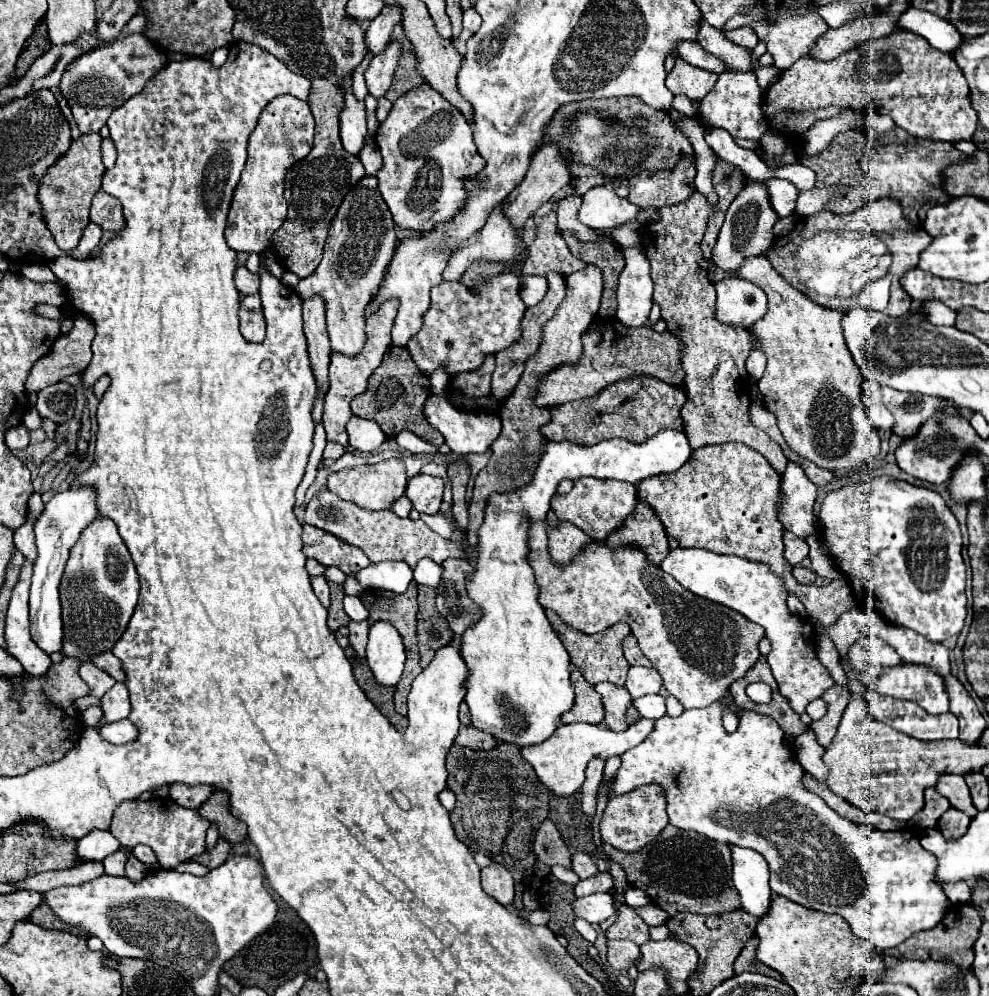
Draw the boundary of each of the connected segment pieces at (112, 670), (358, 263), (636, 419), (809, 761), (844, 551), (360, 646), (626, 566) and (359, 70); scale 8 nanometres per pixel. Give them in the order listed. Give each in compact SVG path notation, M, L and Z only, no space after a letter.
M106 652L106 654L98 654L98 658L92 660L98 668L102 668L104 672L108 672L116 682L124 682L126 680L126 672L122 668L122 662L112 654L112 652Z
M364 176L356 182L342 200L324 246L324 258L316 272L300 280L296 292L300 298L322 294L326 300L326 320L332 352L342 352L350 358L358 356L366 344L366 322L362 310L366 302L376 294L382 274L394 254L398 238L394 234L394 222L390 210L380 196L374 176Z
M636 374L600 390L596 396L550 406L552 420L540 428L548 440L570 440L584 446L598 444L610 438L624 438L632 444L642 444L660 430L682 430L680 410L686 404L686 392L670 386L654 376Z
M808 726L808 730L800 736L796 736L794 740L794 752L796 752L796 760L802 764L802 768L806 772L810 772L812 776L816 776L820 782L824 782L828 770L822 762L822 754L824 748L818 744L814 730Z
M890 478L846 484L824 496L818 524L820 538L828 546L838 570L848 578L860 608L866 608L866 602L874 602L874 610L890 624L910 628L932 642L958 636L966 618L962 532L956 516L936 490Z
M362 620L362 622L350 622L350 624L348 624L348 628L350 628L350 636L348 636L348 638L350 638L352 648L358 652L358 656L364 656L370 624L368 624L366 620Z
M540 522L530 528L530 550L532 552L528 560L540 586L538 600L542 608L554 610L562 618L562 622L584 634L602 632L616 622L630 624L630 630L640 644L640 650L652 662L654 670L658 670L658 674L662 676L664 688L672 696L676 696L684 708L704 708L720 700L728 692L730 682L742 678L742 674L746 674L746 670L750 670L760 656L758 642L764 638L762 626L750 622L748 618L726 606L688 592L670 574L662 572L656 566L650 566L644 552L634 546L608 548L606 544L594 542L582 554L578 554L578 558L570 566L558 570L548 556L546 522Z
M367 53L364 60L361 62L361 64L354 70L352 78L352 90L355 97L360 100L364 101L366 95L368 95L368 89L366 86L364 73L367 70L373 56L370 53Z

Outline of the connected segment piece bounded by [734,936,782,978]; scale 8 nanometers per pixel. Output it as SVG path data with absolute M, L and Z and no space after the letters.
M752 936L744 950L740 952L740 956L736 958L736 964L734 964L734 970L736 974L742 974L742 972L758 972L758 974L766 974L766 976L772 976L772 978L782 978L776 970L772 970L770 966L762 964L758 958L756 958L756 946L758 946L758 938Z

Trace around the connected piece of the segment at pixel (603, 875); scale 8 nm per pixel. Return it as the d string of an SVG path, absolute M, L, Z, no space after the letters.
M598 872L592 878L580 880L574 888L574 894L578 898L582 898L582 896L588 896L594 892L610 892L610 890L612 890L612 876L608 872Z

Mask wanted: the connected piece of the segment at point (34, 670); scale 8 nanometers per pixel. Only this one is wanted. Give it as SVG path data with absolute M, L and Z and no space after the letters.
M24 560L20 580L12 590L8 614L6 614L6 646L8 652L24 666L28 674L46 674L50 666L50 656L34 644L28 626L28 588L30 588L32 564Z

